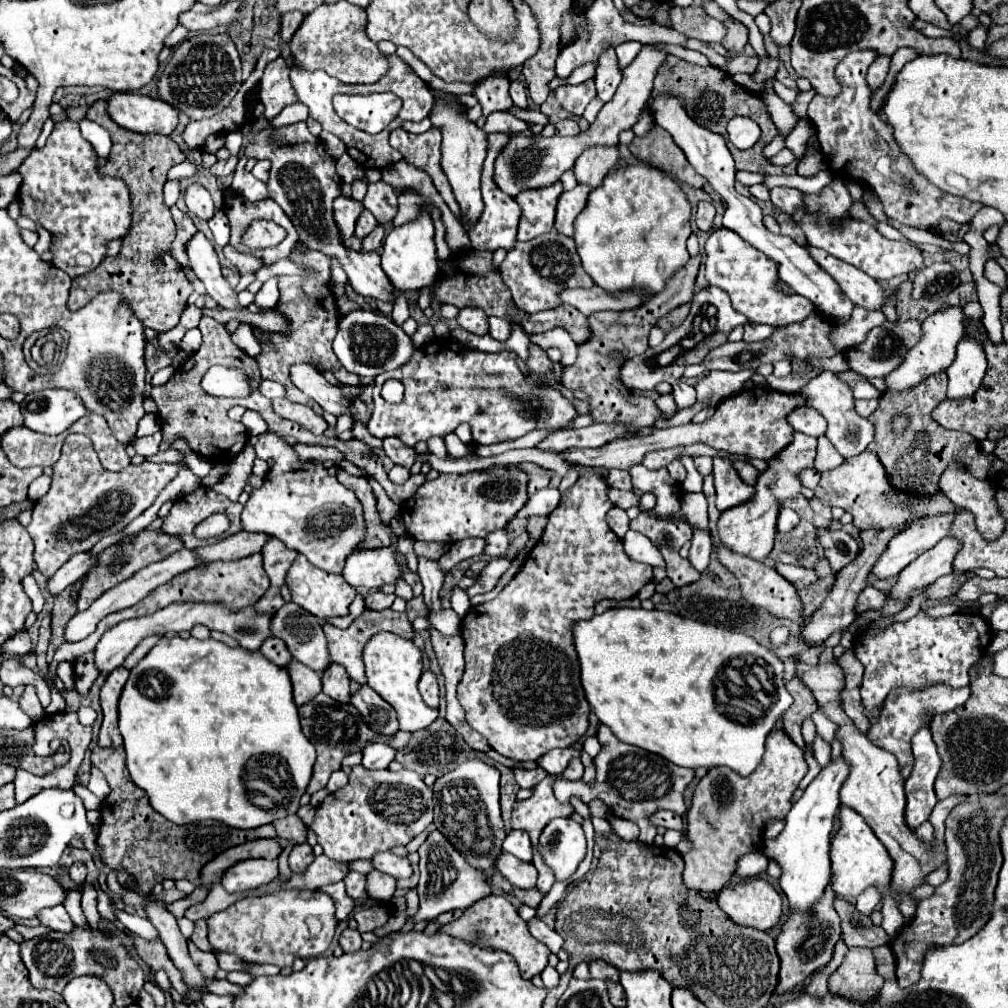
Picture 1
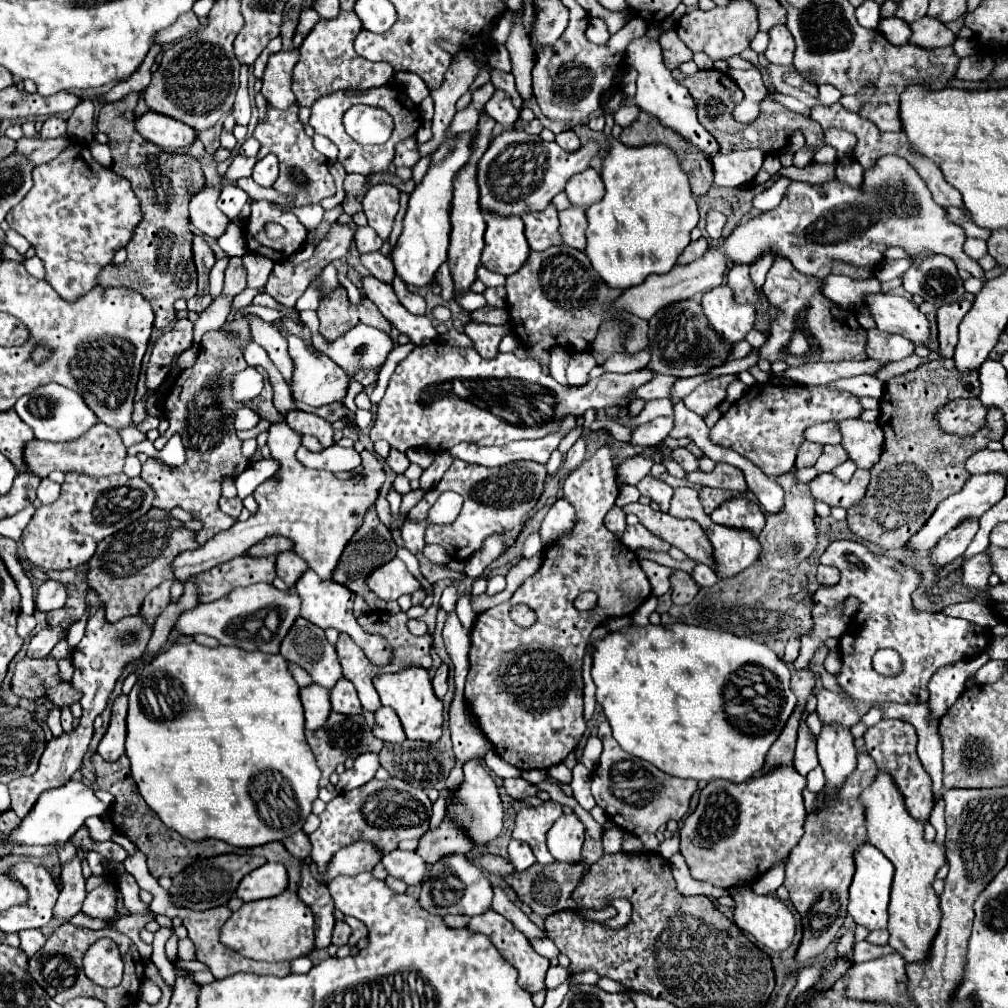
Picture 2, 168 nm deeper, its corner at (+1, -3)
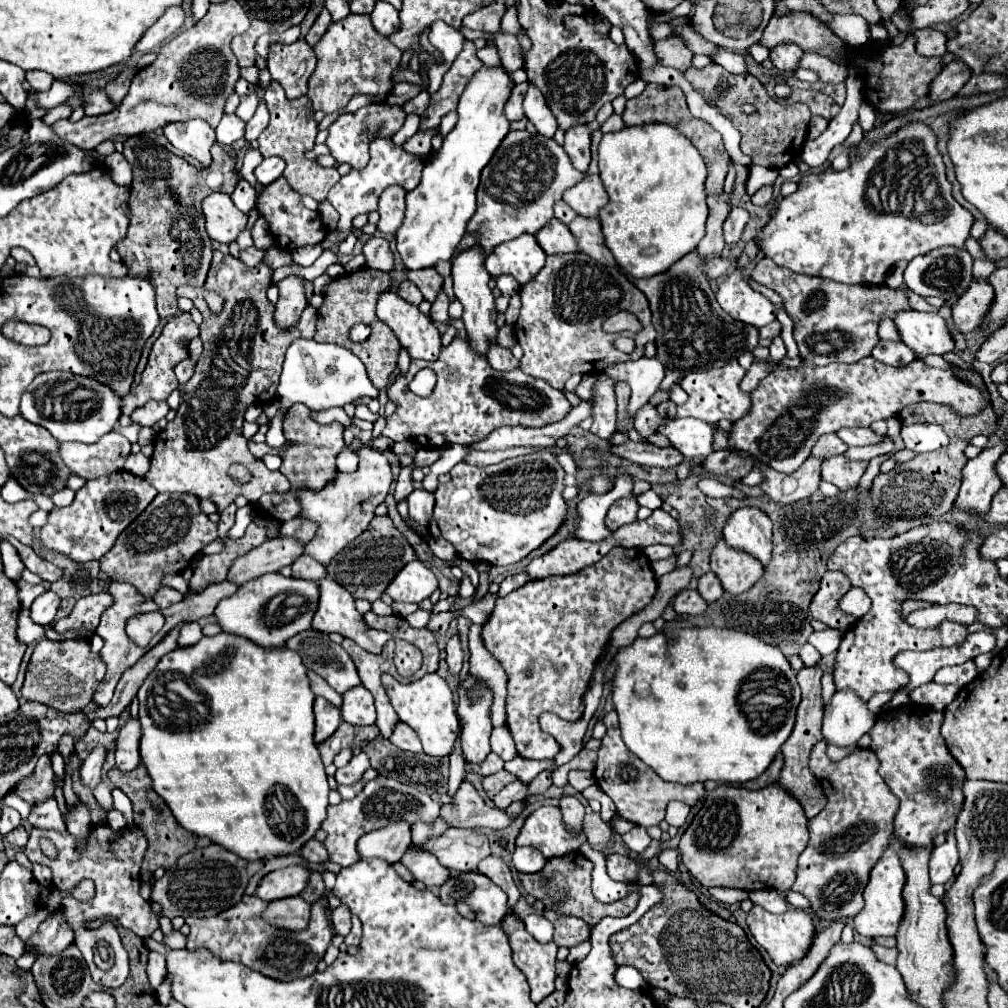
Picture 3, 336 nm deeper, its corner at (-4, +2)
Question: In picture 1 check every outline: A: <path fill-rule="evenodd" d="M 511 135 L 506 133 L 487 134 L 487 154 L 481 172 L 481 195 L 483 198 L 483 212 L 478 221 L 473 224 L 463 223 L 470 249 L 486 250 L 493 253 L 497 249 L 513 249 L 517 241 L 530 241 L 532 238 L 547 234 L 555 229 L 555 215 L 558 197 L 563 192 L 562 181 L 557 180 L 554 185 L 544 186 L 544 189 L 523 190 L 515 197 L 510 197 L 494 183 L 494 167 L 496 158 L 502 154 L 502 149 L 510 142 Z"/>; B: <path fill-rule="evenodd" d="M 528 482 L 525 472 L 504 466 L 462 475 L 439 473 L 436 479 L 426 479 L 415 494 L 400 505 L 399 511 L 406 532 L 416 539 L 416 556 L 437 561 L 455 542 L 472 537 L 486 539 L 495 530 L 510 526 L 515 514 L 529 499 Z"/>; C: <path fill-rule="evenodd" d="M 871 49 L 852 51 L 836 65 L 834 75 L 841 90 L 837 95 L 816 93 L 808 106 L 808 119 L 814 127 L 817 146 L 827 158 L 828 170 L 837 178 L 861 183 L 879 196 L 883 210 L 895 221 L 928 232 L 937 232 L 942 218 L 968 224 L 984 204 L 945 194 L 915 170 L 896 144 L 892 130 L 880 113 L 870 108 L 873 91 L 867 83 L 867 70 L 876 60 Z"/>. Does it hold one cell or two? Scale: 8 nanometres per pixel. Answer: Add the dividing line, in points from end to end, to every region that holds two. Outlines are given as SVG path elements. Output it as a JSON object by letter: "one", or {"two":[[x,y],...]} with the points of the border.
{"A":{"two":[[515,197],[514,199],[520,209],[516,228],[517,240]]},"B":{"two":[[416,540],[436,541],[449,546]]},"C":"one"}

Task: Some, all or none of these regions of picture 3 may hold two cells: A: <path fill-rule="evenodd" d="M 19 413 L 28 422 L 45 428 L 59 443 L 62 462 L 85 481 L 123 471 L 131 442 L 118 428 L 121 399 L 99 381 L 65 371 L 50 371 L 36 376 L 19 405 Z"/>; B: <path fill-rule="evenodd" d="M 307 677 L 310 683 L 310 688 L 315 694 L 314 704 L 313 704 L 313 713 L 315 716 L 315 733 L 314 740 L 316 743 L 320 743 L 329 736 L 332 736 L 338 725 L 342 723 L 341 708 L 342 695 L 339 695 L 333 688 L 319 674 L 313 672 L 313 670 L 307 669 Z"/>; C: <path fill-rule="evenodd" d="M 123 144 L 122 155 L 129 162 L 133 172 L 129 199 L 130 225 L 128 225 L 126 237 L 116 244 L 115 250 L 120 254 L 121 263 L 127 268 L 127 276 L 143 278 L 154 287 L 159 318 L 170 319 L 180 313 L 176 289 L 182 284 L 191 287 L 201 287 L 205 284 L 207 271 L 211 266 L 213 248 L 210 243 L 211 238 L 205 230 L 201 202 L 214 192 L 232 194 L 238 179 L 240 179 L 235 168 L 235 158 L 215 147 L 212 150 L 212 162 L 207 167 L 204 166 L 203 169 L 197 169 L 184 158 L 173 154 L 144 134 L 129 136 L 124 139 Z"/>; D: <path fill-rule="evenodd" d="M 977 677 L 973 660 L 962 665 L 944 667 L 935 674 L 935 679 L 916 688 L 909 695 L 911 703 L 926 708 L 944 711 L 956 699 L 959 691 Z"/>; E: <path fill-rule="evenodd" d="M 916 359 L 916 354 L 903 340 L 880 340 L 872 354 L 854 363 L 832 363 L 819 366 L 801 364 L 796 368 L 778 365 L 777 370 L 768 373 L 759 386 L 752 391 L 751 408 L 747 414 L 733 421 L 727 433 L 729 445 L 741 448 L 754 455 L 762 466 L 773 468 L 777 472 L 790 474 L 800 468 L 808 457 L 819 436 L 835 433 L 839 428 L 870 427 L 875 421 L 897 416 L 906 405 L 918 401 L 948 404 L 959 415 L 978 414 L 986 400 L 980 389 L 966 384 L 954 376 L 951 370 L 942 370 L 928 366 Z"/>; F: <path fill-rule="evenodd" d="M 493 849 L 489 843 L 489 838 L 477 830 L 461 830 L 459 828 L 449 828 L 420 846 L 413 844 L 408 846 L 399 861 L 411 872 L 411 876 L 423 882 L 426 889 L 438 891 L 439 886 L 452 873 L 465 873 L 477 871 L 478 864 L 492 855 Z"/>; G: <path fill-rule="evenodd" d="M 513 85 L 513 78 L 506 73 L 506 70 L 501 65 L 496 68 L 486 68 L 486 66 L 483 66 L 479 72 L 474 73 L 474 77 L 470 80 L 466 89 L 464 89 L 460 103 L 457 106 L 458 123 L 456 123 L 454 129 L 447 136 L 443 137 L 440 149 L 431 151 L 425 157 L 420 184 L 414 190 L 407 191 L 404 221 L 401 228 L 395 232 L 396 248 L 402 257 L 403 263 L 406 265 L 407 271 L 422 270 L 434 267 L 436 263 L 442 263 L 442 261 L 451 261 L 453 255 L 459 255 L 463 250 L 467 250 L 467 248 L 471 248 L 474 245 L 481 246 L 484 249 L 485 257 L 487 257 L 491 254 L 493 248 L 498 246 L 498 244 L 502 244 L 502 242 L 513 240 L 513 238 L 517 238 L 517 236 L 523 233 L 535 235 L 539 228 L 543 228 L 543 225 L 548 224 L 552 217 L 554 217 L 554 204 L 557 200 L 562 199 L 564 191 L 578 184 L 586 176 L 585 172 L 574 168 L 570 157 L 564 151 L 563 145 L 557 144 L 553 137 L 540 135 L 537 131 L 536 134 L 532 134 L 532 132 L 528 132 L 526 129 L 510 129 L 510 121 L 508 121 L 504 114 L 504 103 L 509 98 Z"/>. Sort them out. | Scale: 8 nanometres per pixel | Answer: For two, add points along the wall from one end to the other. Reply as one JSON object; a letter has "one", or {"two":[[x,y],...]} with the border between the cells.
{"A":{"two":[[117,428],[101,435],[91,443],[81,441],[61,441],[59,443]]},"B":{"two":[[315,696],[321,695],[338,709]]},"C":"one","D":{"two":[[933,680],[945,684],[954,684],[960,689]]},"E":{"two":[[871,355],[885,363],[896,366],[915,359]]},"F":{"two":[[420,846],[428,849],[453,872]]},"G":{"two":[[510,129],[480,172],[476,189],[476,207],[453,251],[454,254]]}}

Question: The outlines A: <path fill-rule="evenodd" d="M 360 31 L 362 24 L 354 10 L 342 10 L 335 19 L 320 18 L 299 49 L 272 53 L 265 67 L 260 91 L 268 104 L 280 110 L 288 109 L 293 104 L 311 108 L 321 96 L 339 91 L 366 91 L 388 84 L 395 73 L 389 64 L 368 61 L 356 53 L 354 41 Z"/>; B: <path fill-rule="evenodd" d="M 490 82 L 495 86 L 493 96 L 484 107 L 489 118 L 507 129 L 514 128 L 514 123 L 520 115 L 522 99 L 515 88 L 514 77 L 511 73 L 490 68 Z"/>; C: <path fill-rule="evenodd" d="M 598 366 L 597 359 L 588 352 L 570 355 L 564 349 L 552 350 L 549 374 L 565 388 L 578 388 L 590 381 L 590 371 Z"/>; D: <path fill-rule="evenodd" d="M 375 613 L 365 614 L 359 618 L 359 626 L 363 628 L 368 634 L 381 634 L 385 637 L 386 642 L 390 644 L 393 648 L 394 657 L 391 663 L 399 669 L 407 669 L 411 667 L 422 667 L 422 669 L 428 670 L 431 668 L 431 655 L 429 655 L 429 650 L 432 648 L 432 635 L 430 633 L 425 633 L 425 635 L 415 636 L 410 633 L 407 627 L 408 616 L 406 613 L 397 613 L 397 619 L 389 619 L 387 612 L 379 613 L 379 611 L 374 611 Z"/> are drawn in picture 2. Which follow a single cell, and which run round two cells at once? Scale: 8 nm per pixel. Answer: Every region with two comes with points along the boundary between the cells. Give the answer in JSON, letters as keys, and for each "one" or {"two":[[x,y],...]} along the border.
{"A":{"two":[[298,49],[299,57],[291,73],[291,90],[295,95],[297,103]]},"B":{"two":[[496,90],[504,90],[519,107]]},"C":{"two":[[571,355],[565,370],[567,382],[570,386]]},"D":"one"}

